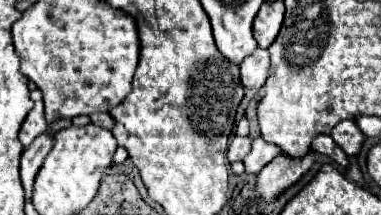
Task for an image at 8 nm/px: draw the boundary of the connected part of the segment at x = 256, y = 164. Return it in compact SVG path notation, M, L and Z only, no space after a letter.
M262 137L254 139L252 141L252 151L246 155L244 159L244 167L246 167L246 173L252 173L256 175L266 163L270 163L274 157L278 155L278 149L274 149L274 145L262 141Z

